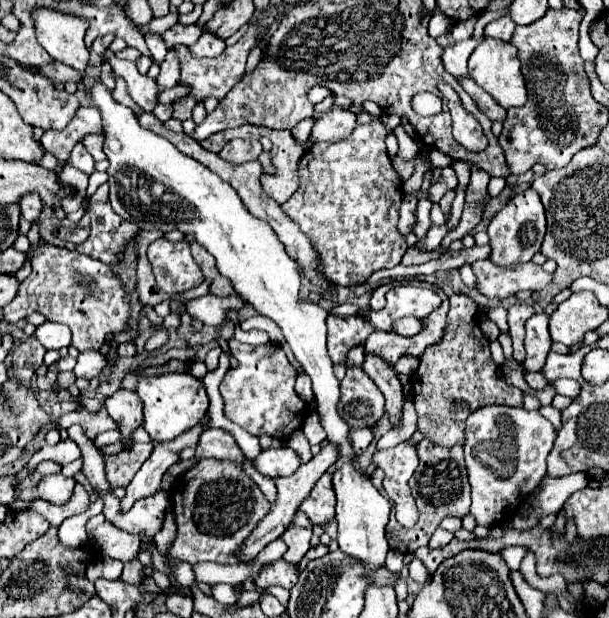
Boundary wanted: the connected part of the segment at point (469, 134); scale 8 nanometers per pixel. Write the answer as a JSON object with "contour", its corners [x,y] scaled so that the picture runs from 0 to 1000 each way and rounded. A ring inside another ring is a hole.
{"contour":[[[721,134],[719,144],[736,160],[737,180],[744,191],[744,223],[750,227],[750,233],[757,233],[770,246],[796,243],[800,223],[793,220],[787,197],[770,181],[764,181],[764,175],[757,172],[750,149],[732,134]]]}

